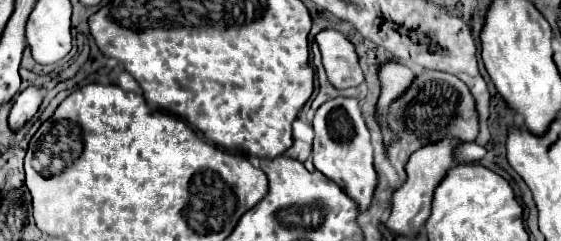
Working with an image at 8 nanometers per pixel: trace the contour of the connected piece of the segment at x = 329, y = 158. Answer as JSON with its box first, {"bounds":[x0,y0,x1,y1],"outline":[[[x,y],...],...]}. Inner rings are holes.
{"bounds":[313,97,377,211],"outline":[[[337,97],[323,103],[313,119],[315,139],[313,139],[313,163],[327,179],[335,181],[345,189],[349,197],[359,205],[359,211],[367,211],[373,201],[377,187],[377,173],[373,169],[373,145],[371,133],[365,125],[361,107],[357,99]]]}

